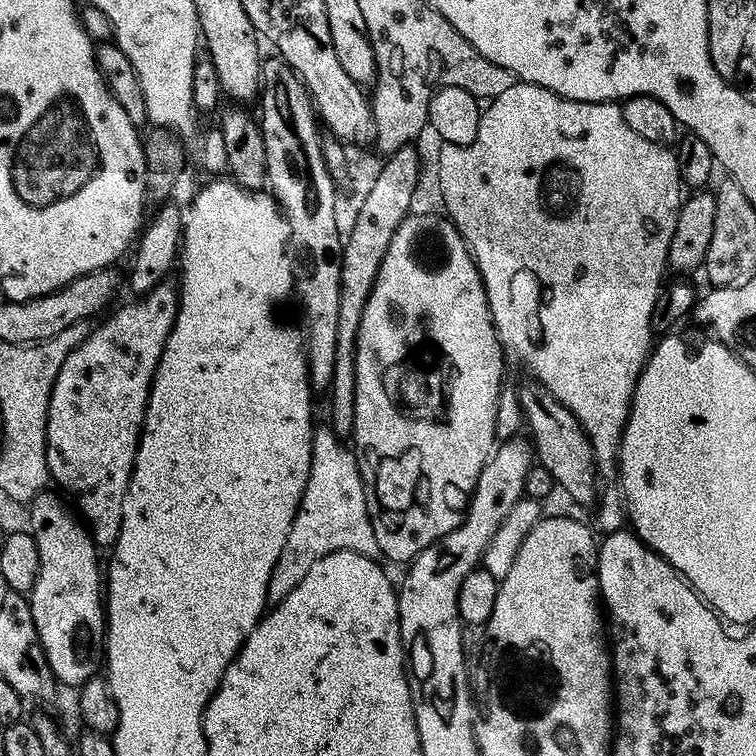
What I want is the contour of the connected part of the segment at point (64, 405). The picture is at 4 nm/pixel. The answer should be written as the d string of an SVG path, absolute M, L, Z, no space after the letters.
M165 282L154 286L148 292L143 293L139 298L132 298L125 308L120 308L109 320L101 319L100 325L93 327L89 331L87 338L80 343L76 349L62 362L62 370L58 370L58 378L54 382L54 390L50 398L48 407L48 475L53 481L56 480L72 495L71 503L78 509L83 523L86 525L92 540L96 543L97 549L108 550L113 547L120 533L120 523L122 522L122 502L126 498L128 483L132 477L132 468L136 465L136 448L140 445L140 434L144 430L144 415L148 405L148 392L152 389L152 379L156 373L158 362L162 358L162 350L172 333L172 327L176 321L176 315L180 309L180 293L177 285Z

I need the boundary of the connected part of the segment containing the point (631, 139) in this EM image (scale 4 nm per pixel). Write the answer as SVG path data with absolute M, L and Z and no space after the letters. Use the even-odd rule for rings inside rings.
M518 82L514 86L510 86L510 90L506 90L502 94L498 94L480 113L480 125L478 126L478 134L474 138L474 142L469 144L446 144L441 143L440 147L440 192L444 195L444 208L449 220L455 224L456 229L462 234L462 238L468 243L468 248L472 251L472 259L476 261L476 269L480 271L480 281L484 283L484 293L488 296L488 306L492 315L492 324L496 328L496 337L500 339L500 343L505 353L517 356L530 371L533 372L535 379L545 388L550 395L555 397L560 404L566 406L578 418L580 425L583 426L584 432L587 433L589 444L592 447L593 459L596 461L597 469L600 471L601 477L604 479L617 477L619 471L619 451L620 438L624 432L625 422L628 420L628 411L632 405L633 390L636 389L636 383L640 377L640 372L644 369L644 361L648 359L650 351L650 340L648 344L648 335L652 332L654 321L652 319L652 311L656 305L656 299L660 297L662 285L665 283L664 272L668 268L668 251L670 250L670 238L674 238L674 226L676 219L680 213L682 203L682 195L680 196L680 188L682 189L682 181L680 178L680 168L676 164L675 151L669 150L667 147L650 142L646 138L642 138L638 134L634 134L634 130L630 130L630 126L626 126L626 122L622 118L622 110L620 104L616 102L578 102L577 100L567 100L558 94L554 94L550 90L546 90L537 84L526 84Z

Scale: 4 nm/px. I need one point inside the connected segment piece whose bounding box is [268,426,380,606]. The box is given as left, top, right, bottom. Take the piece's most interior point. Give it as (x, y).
(332, 516)

